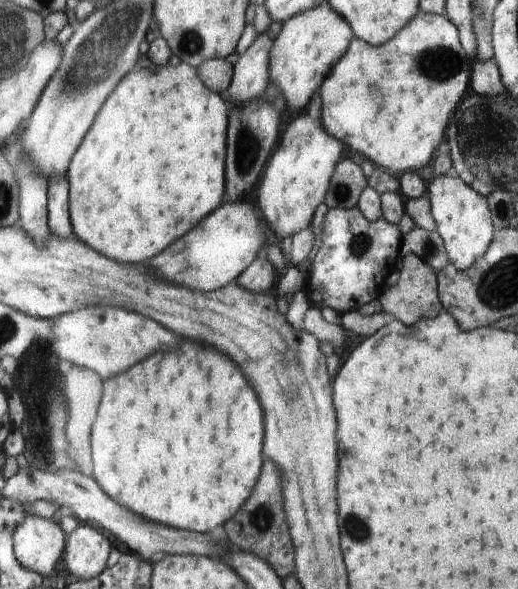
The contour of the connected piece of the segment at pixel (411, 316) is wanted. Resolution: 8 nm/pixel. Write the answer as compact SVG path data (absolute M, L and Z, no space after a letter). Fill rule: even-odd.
M408 253L403 257L403 269L399 271L399 279L384 294L380 302L388 318L401 320L405 325L413 325L421 318L436 318L441 311L441 302L437 295L437 276L435 270L417 255Z

